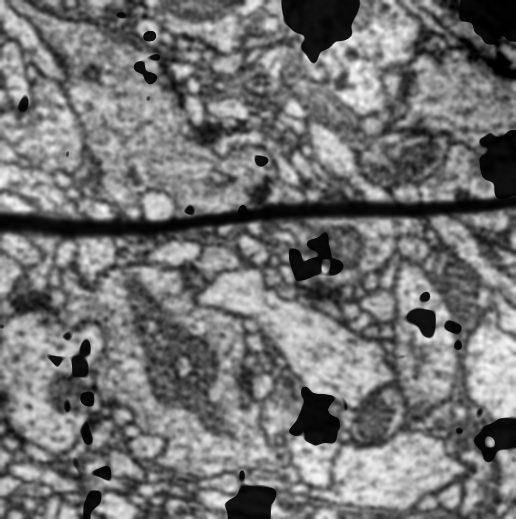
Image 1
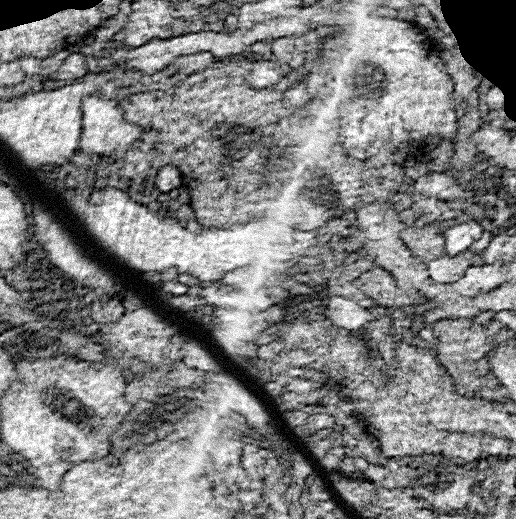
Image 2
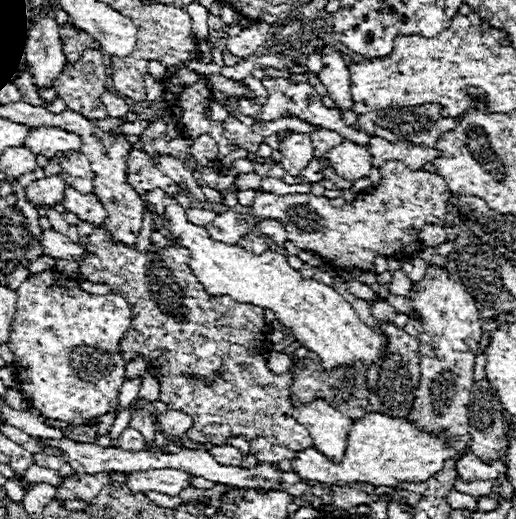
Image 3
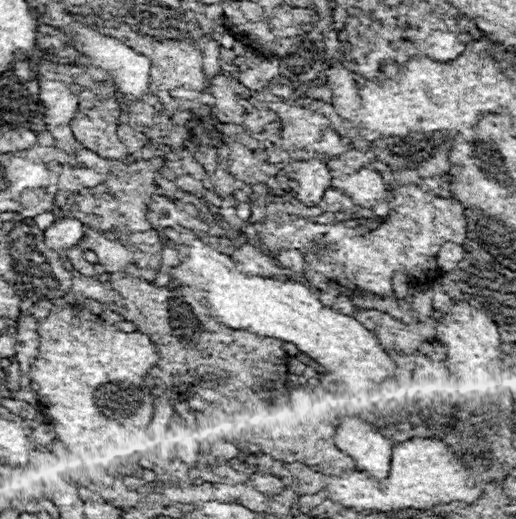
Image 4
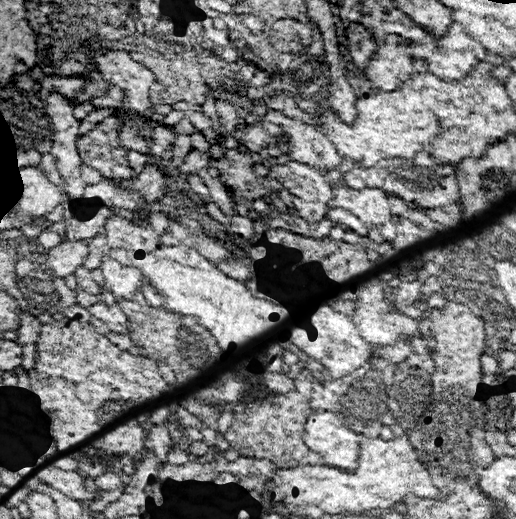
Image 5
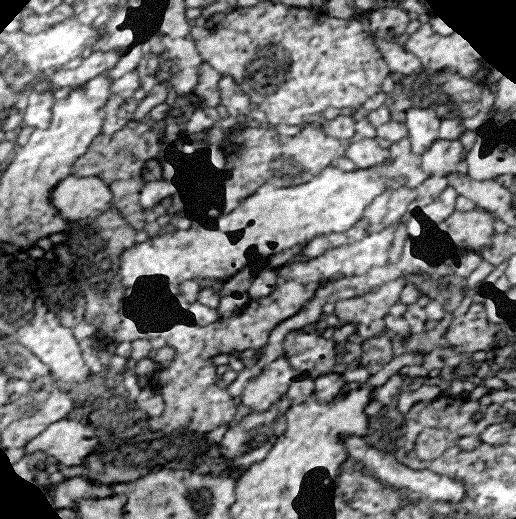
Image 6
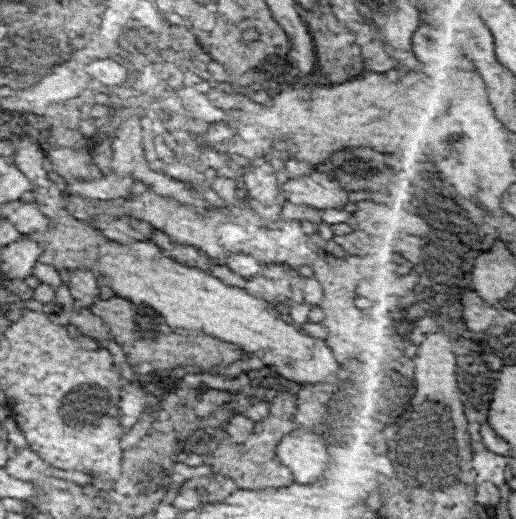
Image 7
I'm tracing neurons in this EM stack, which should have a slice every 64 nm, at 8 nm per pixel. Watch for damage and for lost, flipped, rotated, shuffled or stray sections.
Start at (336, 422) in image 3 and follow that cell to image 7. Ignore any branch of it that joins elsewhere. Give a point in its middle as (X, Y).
(304, 453)

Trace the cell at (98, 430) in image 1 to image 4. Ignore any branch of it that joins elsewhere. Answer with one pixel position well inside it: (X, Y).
(163, 417)

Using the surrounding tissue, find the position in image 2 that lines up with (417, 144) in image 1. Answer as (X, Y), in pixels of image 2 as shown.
(143, 443)

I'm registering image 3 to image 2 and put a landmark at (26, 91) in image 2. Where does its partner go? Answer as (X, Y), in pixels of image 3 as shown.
(391, 491)

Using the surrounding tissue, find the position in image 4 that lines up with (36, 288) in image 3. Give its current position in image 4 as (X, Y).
(57, 328)

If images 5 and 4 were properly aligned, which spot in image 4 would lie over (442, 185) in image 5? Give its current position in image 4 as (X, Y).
(432, 155)

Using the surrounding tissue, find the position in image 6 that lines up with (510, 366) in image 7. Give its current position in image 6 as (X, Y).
(0, 396)

